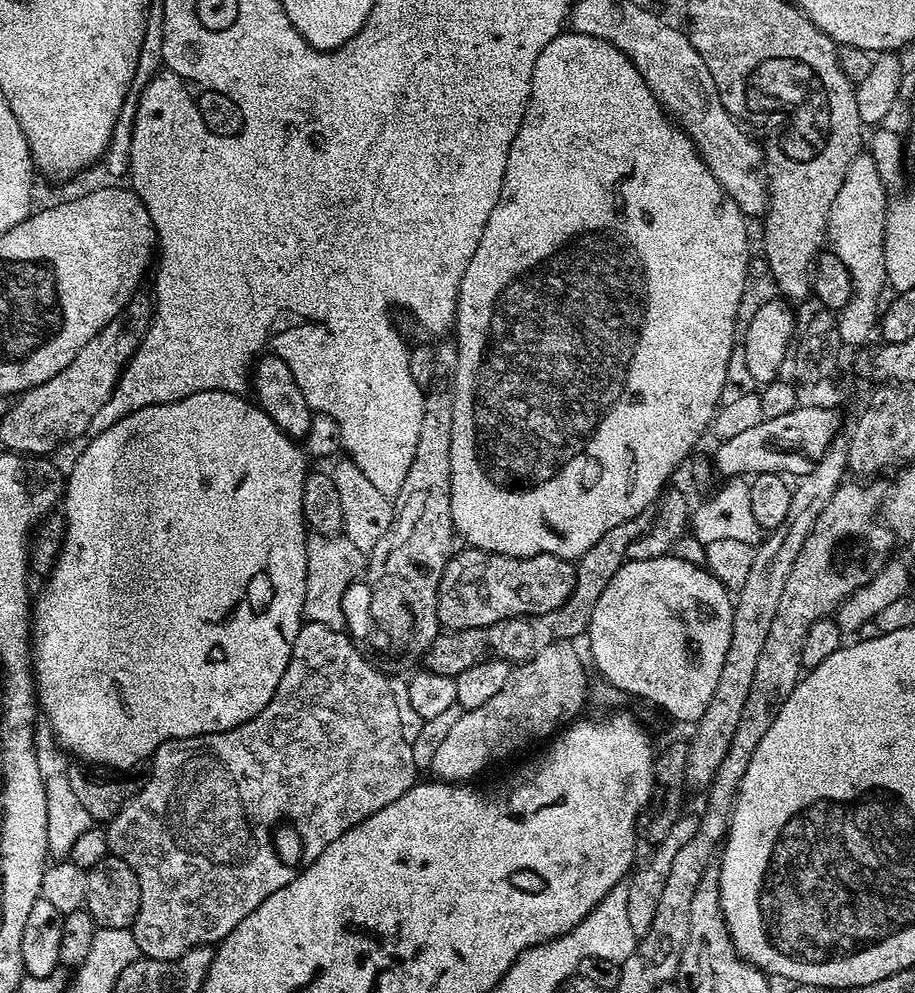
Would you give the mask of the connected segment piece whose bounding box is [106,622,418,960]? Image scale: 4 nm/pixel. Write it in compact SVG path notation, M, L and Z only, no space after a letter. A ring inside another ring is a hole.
M311 622L301 623L298 638L294 638L294 650L290 650L286 674L282 674L282 682L278 682L274 698L270 698L270 702L253 720L225 732L167 740L152 753L151 764L152 773L148 781L145 779L141 783L136 795L106 824L109 853L126 862L137 875L141 902L130 931L134 934L134 942L138 942L140 956L149 960L178 960L191 948L219 944L226 934L230 934L230 930L234 930L234 926L238 926L238 922L242 922L242 918L246 918L246 914L250 914L250 910L258 910L258 906L262 906L262 902L266 902L274 890L282 890L282 886L294 882L296 873L310 866L310 862L314 862L314 858L318 858L318 854L322 854L322 850L326 850L334 838L342 838L346 830L361 824L370 818L370 814L382 810L382 806L398 802L398 798L402 798L402 794L406 794L406 790L410 790L418 780L412 746L402 738L401 719L398 718L394 694L388 685L388 676L364 655L347 631L328 629Z

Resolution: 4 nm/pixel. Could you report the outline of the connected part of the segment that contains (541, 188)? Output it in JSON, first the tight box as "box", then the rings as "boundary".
{"box":[450,30,749,561],"boundary":[[[575,30],[561,32],[545,46],[542,54],[538,54],[538,62],[534,62],[530,99],[524,105],[522,126],[518,130],[506,158],[506,174],[504,175],[504,185],[500,191],[500,200],[494,206],[494,210],[482,230],[478,250],[474,250],[474,254],[462,274],[462,282],[456,295],[454,339],[458,350],[458,366],[452,385],[454,430],[450,438],[450,514],[452,515],[453,529],[458,533],[459,539],[461,536],[465,540],[463,542],[465,545],[481,548],[484,552],[497,552],[507,556],[526,557],[550,554],[558,556],[562,560],[575,561],[582,554],[586,554],[586,550],[590,550],[590,546],[594,546],[594,542],[598,542],[598,538],[602,538],[602,534],[606,534],[612,528],[617,528],[618,525],[630,518],[642,515],[657,503],[658,497],[665,491],[666,485],[669,483],[669,481],[667,482],[668,475],[691,454],[692,447],[700,440],[700,435],[704,431],[706,433],[709,431],[713,417],[721,406],[720,395],[722,394],[723,382],[726,379],[727,362],[730,361],[731,348],[738,340],[736,315],[740,312],[740,299],[744,296],[744,283],[748,280],[747,223],[749,224],[749,221],[744,213],[740,212],[736,203],[725,194],[722,186],[714,178],[714,174],[710,174],[706,162],[702,162],[699,152],[692,144],[692,139],[661,108],[659,102],[654,98],[650,86],[646,86],[642,74],[632,65],[632,60],[625,52],[618,50],[602,38],[594,38],[590,34],[582,34]]]}

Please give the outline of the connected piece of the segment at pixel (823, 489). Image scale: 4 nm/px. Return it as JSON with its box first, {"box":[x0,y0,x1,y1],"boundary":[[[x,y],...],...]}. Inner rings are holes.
{"box":[684,438,848,789],"boundary":[[[837,438],[824,451],[819,462],[813,464],[807,474],[795,481],[791,489],[790,510],[782,524],[771,529],[755,546],[756,553],[754,563],[750,565],[750,575],[734,596],[732,637],[718,686],[715,687],[714,696],[710,698],[705,713],[694,724],[696,733],[692,740],[687,741],[688,757],[684,783],[689,789],[707,789],[718,766],[722,766],[722,758],[726,758],[726,750],[730,750],[730,738],[734,738],[734,730],[738,730],[738,718],[742,718],[742,706],[746,706],[746,698],[750,698],[754,670],[758,670],[758,658],[762,654],[766,634],[770,634],[770,622],[774,622],[778,602],[782,602],[782,589],[786,587],[786,578],[790,578],[794,558],[798,558],[802,542],[806,542],[818,514],[826,510],[826,502],[834,498],[847,472],[848,441]]]}

